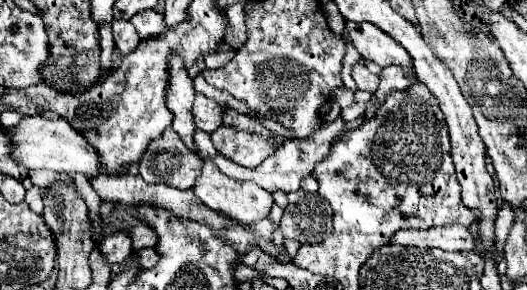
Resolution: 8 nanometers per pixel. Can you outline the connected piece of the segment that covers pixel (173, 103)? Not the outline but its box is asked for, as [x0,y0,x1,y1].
[166,58,194,150]

